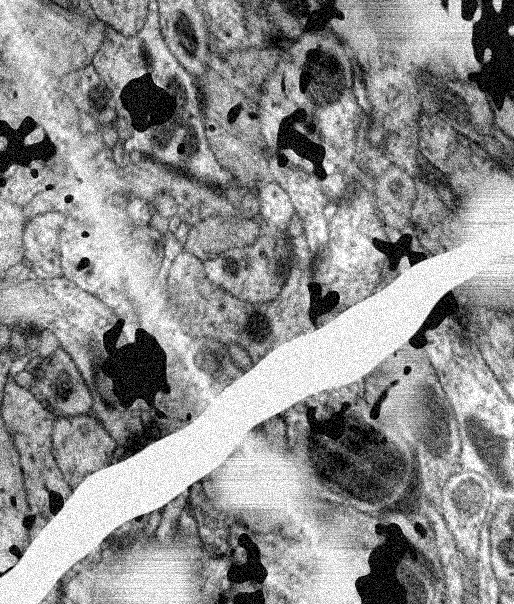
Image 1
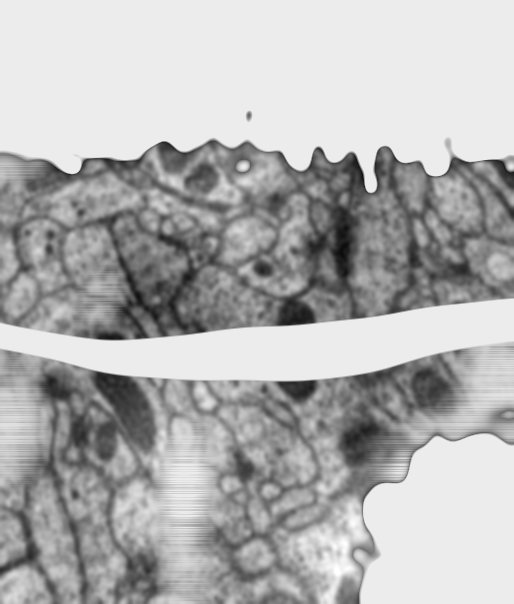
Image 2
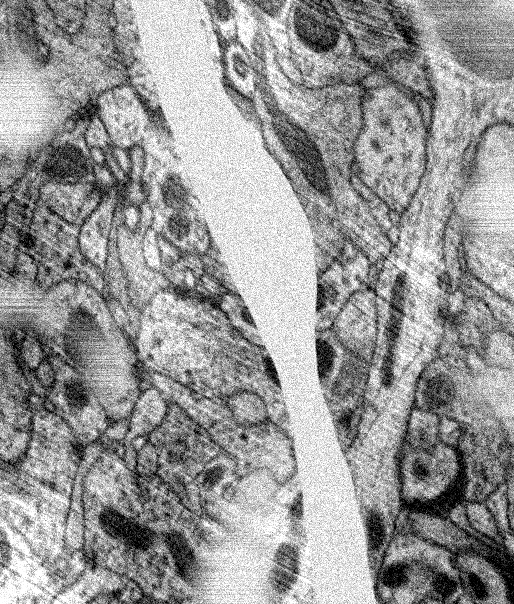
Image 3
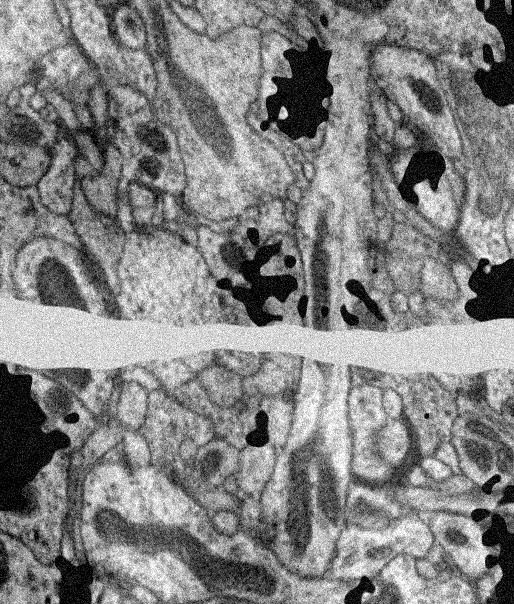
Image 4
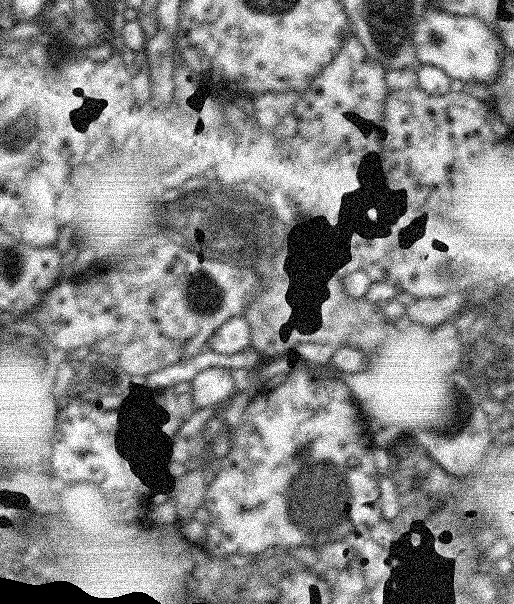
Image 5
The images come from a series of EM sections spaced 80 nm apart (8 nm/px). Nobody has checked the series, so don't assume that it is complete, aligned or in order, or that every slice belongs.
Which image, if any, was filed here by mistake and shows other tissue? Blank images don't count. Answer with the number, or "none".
5

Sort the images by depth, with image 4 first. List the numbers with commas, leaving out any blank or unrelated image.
4, 3, 2, 1

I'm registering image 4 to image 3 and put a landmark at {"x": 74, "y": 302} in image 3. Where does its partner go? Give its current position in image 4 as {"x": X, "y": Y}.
{"x": 42, "y": 260}

